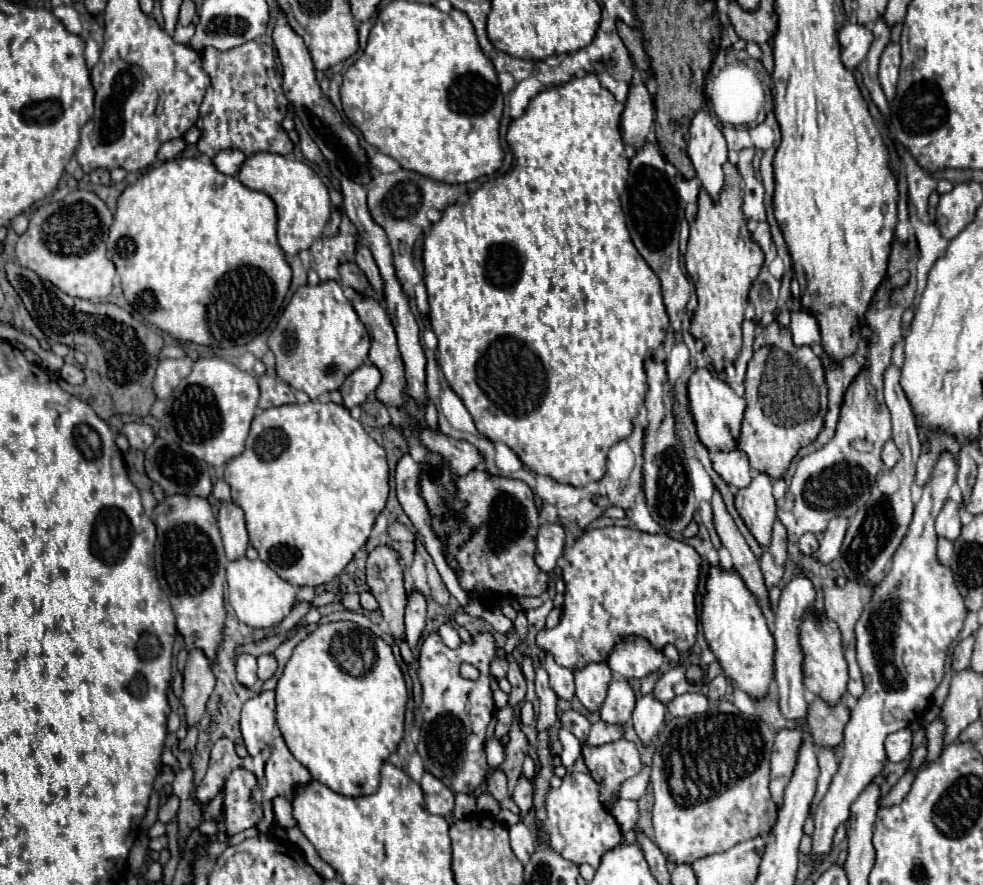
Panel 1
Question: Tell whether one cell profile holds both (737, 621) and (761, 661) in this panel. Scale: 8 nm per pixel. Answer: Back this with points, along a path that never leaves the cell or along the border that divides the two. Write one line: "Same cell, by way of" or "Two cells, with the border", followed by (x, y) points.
Same cell, by way of (761, 659)

